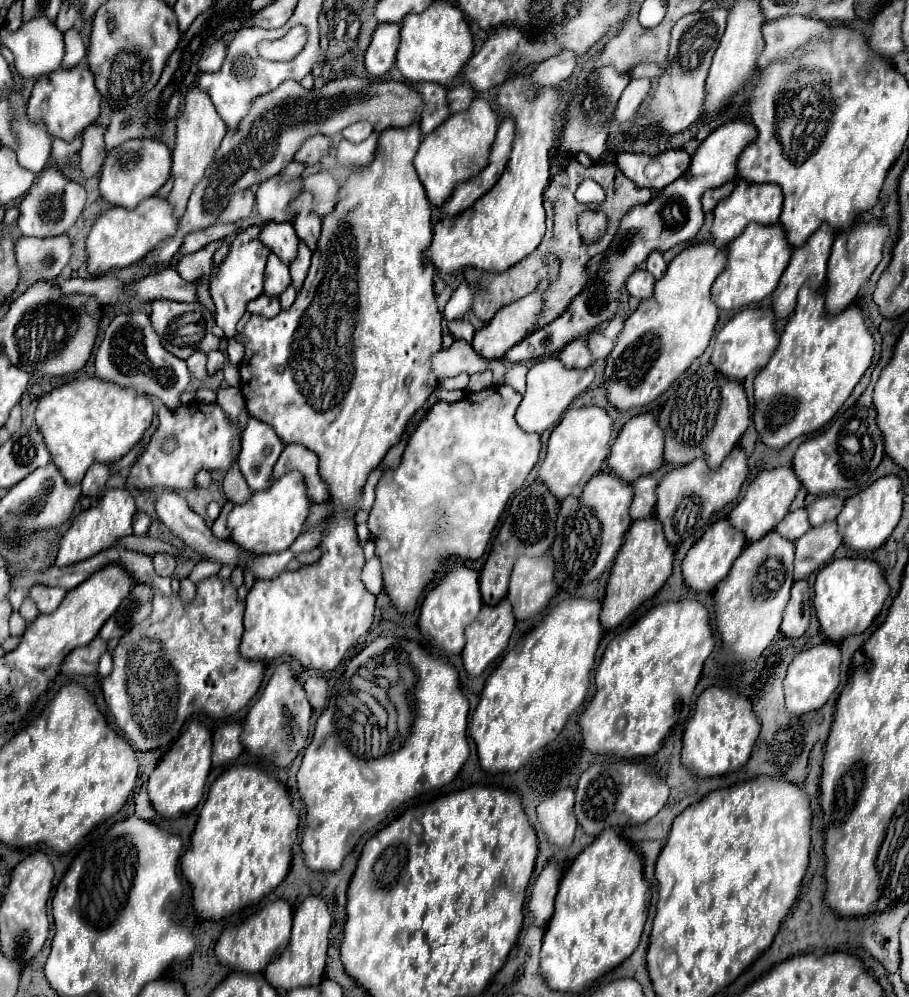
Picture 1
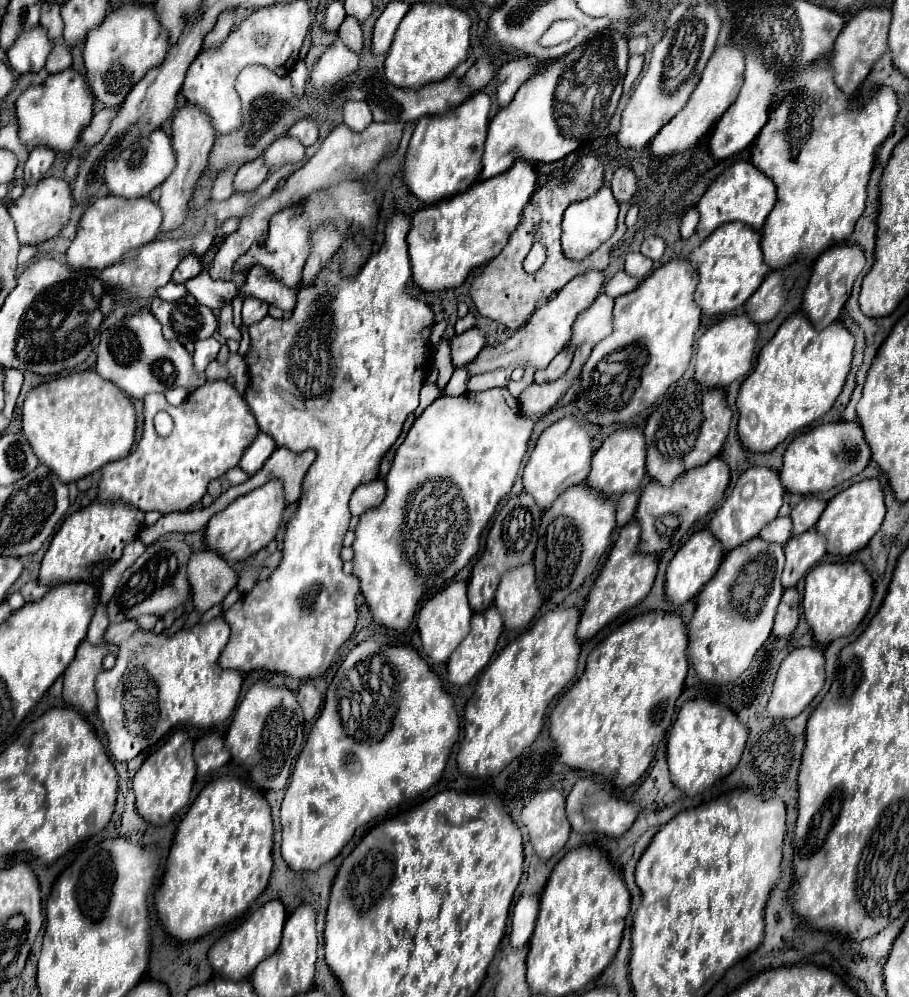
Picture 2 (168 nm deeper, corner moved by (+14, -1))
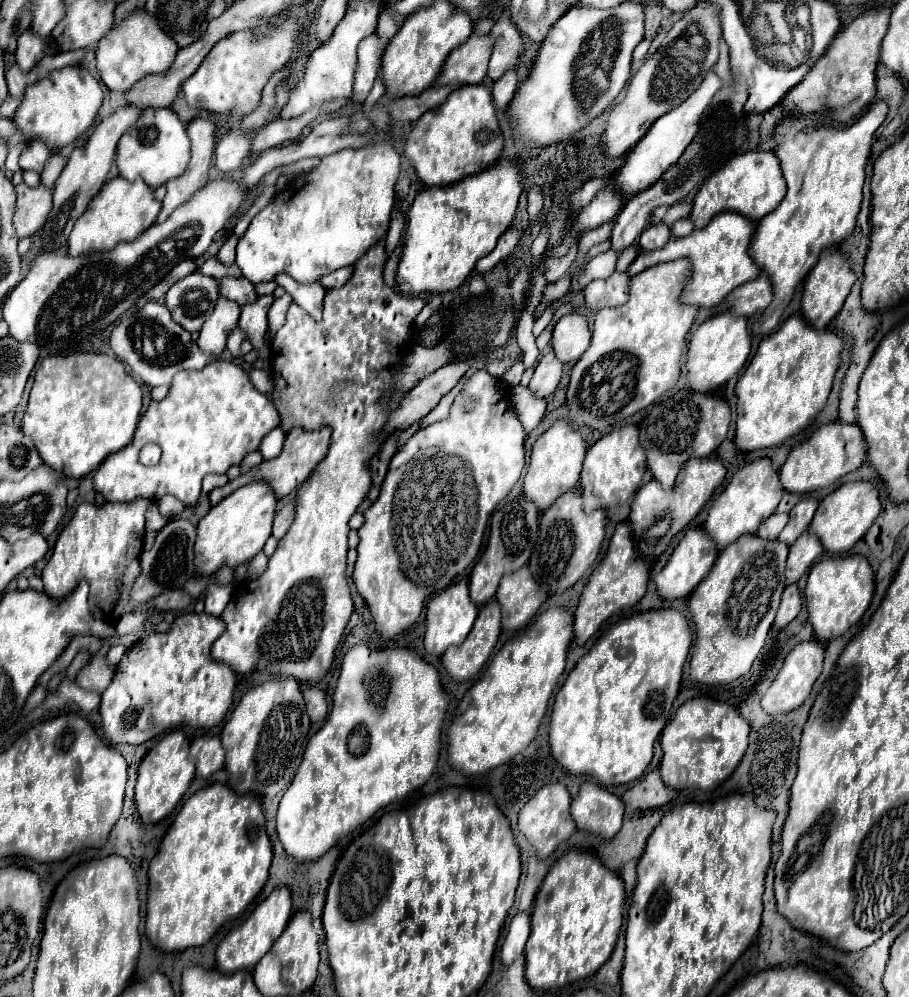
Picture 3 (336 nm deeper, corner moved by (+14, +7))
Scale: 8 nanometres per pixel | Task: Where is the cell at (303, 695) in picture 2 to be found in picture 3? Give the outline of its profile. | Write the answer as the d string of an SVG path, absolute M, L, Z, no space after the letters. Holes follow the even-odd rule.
M308 686L308 688L304 688L304 700L306 700L306 712L308 712L312 724L324 722L328 716L326 694L316 686Z

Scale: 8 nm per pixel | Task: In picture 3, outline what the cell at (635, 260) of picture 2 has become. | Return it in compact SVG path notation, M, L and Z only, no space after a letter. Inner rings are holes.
M666 224L648 226L640 236L640 248L642 250L656 250L662 248L670 238L670 228Z

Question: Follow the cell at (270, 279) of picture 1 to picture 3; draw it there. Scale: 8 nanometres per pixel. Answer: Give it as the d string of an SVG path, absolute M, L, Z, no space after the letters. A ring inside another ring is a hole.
M278 274L274 280L310 316L314 316L314 318L320 318L322 316L322 300L326 296L326 288L322 288L322 284L300 284L292 276L286 276L286 274Z

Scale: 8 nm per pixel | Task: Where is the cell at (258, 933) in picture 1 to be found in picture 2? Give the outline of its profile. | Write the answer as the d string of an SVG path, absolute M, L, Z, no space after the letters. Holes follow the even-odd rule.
M280 900L266 902L256 912L252 912L242 922L242 926L238 926L236 930L228 932L226 936L222 936L218 942L212 944L212 948L208 950L210 966L214 968L214 972L218 976L228 978L228 980L244 980L244 978L248 978L254 972L254 968L262 960L266 960L266 956L272 956L278 950L284 922L286 922L286 910L284 910L282 902Z

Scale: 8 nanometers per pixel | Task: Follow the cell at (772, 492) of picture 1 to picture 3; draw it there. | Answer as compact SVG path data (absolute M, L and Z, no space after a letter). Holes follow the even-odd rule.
M760 458L744 468L740 468L730 484L722 490L722 494L714 500L714 504L708 510L708 518L704 522L704 530L708 536L716 542L718 550L724 550L728 544L738 540L744 534L756 534L760 524L774 514L780 498L784 494L784 488L780 484L778 472L772 468L772 462L768 458Z

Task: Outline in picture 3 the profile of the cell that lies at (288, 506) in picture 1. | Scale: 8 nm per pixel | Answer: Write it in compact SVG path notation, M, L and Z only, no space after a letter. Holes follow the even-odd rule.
M252 482L216 504L200 522L196 538L194 568L200 576L212 576L220 568L236 568L262 552L272 534L276 496L266 482Z

